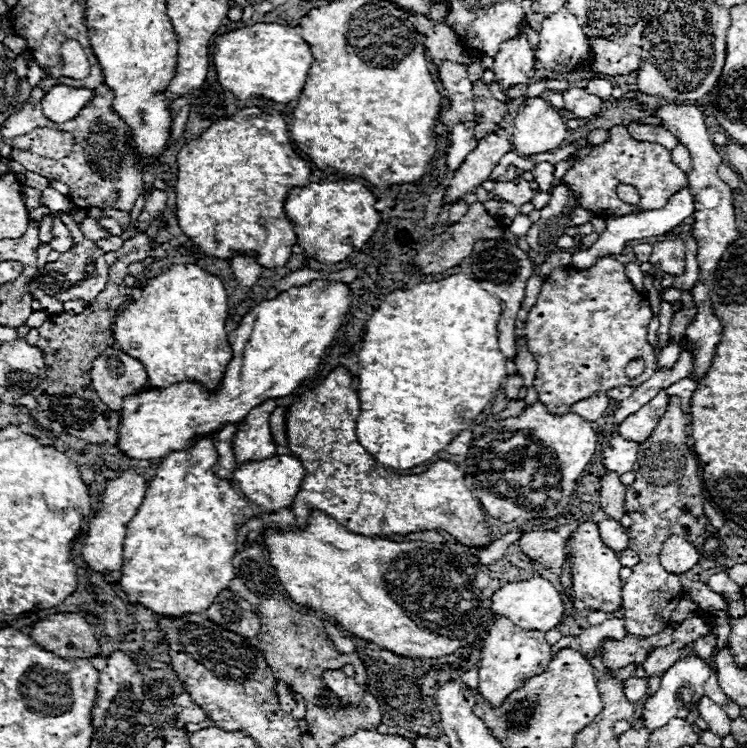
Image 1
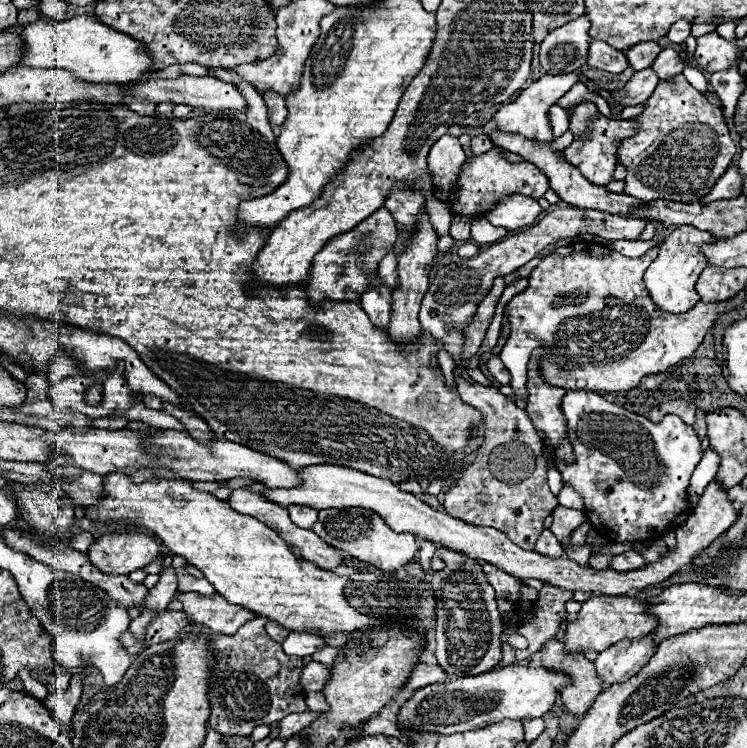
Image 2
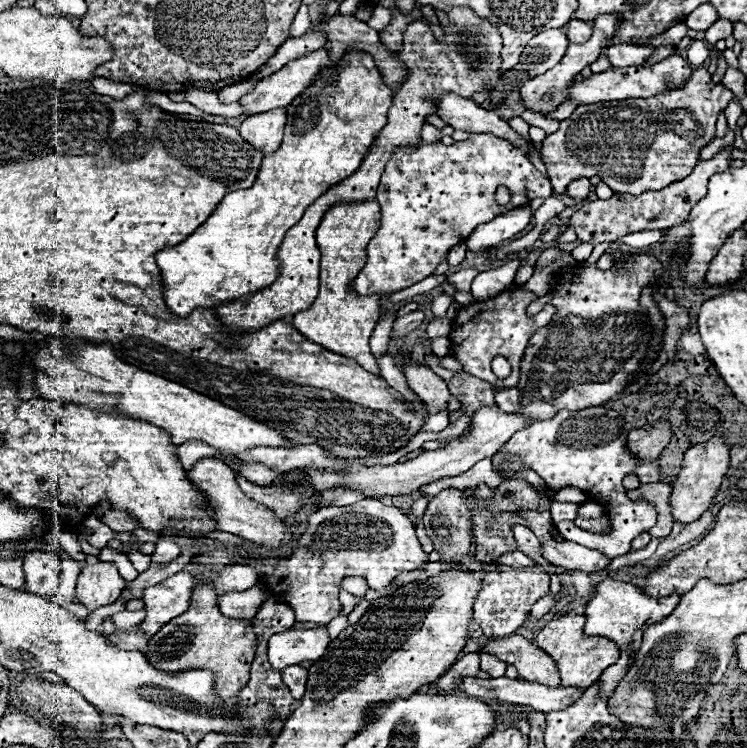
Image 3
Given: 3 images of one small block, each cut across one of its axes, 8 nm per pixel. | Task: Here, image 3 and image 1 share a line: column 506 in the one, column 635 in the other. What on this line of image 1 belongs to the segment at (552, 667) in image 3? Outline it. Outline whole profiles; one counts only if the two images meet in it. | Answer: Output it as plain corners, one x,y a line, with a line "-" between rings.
664,628
656,636
650,638
638,638
638,636
624,636
622,640
606,642
602,662
610,670
620,670
628,664
642,664
648,656
650,648
658,646
670,646
672,644
672,628

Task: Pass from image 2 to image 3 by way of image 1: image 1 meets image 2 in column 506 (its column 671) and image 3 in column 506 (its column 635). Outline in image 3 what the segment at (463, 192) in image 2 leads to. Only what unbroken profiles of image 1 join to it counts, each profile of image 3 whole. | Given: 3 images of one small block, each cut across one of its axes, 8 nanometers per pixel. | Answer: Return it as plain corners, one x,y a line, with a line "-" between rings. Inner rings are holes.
470,134
468,140
454,142
450,146
426,140
420,140
420,146
416,148
400,146
386,162
376,192
376,200
382,208
380,228
366,248
368,260
364,268
350,282
348,288
352,288
352,292
356,292
358,296
372,296
372,294
384,296
410,288
412,284
430,276
436,270
436,266
446,260
448,250
456,244
462,244
478,224
484,224
500,214
506,214
508,210
526,206
534,198
548,198
550,194
552,194
550,180
536,170
536,166
528,160
528,156
520,152
520,148
514,146
512,142
498,138
494,134
-
498,186
506,186
512,194
506,206
500,206
494,200

